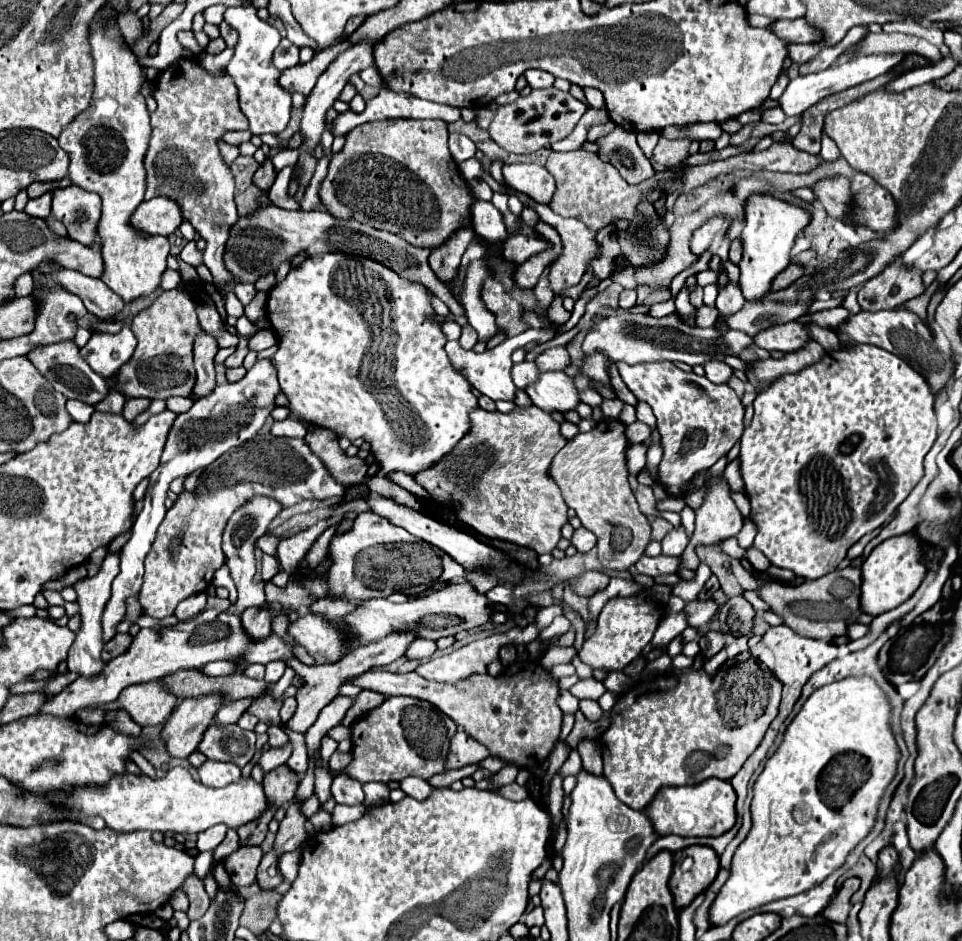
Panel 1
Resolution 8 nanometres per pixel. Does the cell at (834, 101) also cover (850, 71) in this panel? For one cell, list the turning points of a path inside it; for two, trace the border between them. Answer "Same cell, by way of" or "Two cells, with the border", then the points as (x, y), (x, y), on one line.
Two cells, with the border (800, 117), (805, 110), (808, 110), (813, 104), (817, 104), (819, 100), (890, 72)

